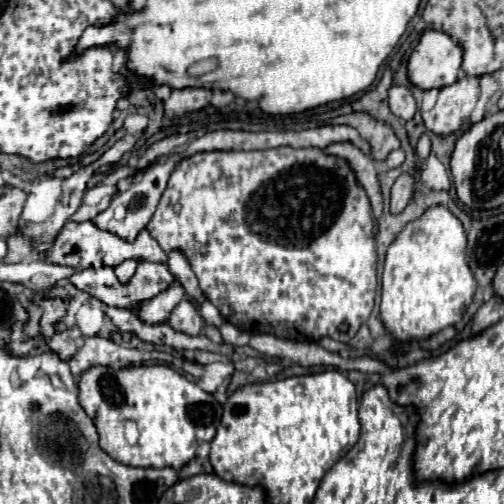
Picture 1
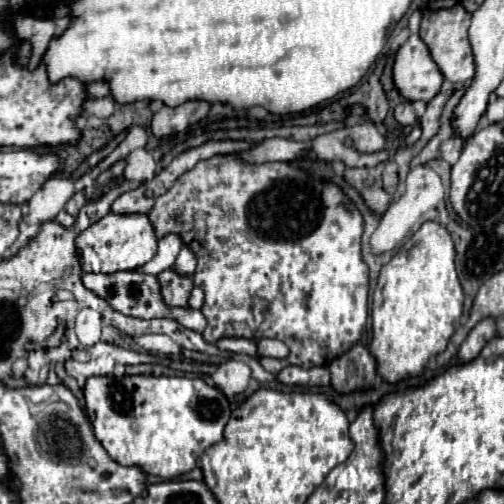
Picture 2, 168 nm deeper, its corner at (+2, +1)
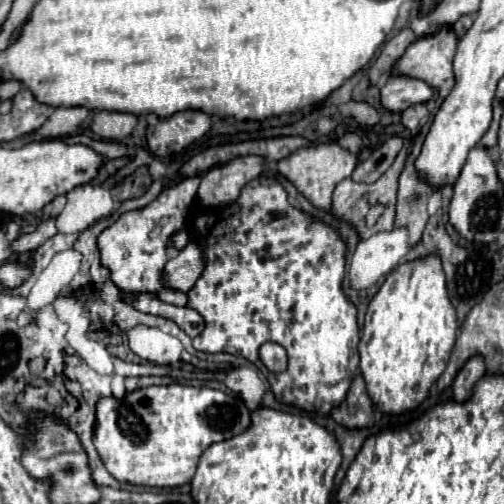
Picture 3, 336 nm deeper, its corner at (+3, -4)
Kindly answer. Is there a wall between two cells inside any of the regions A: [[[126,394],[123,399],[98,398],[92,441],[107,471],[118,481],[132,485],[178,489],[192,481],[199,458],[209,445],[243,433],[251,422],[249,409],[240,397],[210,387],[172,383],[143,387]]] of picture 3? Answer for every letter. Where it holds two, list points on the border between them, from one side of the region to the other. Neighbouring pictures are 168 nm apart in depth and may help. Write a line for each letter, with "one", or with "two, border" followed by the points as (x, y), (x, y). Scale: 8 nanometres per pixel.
A: one

